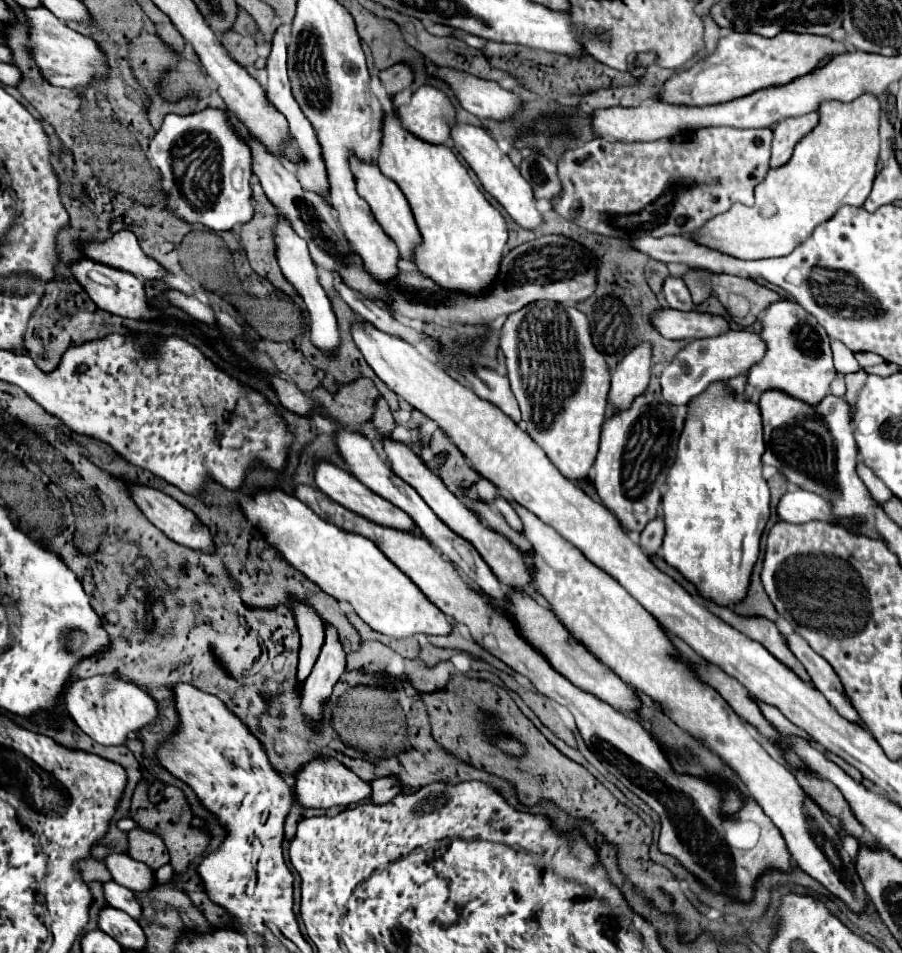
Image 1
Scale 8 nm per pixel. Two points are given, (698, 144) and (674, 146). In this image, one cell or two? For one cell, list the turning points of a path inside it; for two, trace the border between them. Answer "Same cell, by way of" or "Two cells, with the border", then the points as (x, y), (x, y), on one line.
Same cell, by way of (686, 146)

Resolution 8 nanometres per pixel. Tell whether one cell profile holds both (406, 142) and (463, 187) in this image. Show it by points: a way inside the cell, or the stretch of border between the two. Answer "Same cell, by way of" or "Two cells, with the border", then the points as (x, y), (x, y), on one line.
Same cell, by way of (437, 166)

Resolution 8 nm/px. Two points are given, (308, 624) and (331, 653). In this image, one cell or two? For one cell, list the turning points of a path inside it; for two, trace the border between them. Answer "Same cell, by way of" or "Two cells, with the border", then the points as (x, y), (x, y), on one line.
Two cells, with the border (300, 690), (302, 690), (308, 674), (311, 674), (314, 664), (317, 662), (317, 657), (319, 657), (321, 649), (325, 644), (326, 624)

